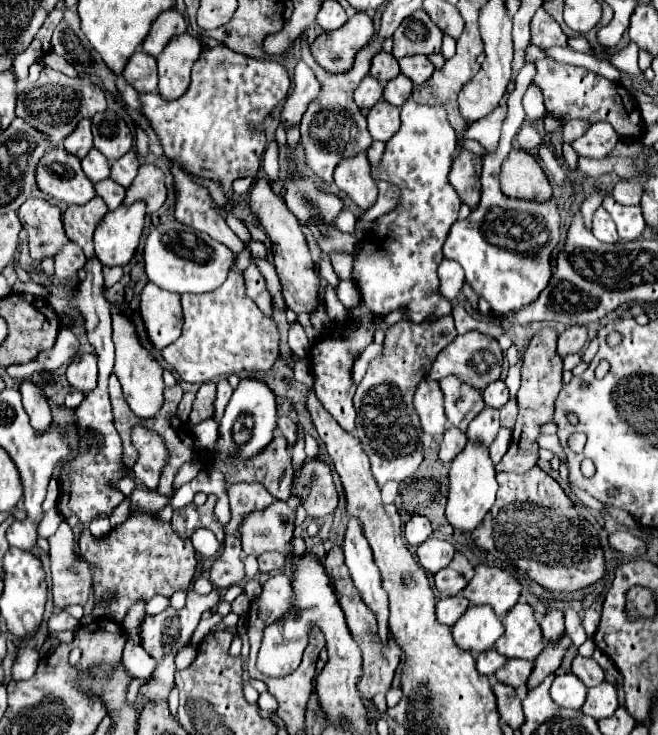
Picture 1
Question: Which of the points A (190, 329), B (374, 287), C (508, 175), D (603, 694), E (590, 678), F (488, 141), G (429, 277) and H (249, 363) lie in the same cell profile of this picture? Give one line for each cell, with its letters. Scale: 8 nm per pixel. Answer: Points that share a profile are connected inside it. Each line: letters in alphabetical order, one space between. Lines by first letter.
A H
B G
C
D
E
F

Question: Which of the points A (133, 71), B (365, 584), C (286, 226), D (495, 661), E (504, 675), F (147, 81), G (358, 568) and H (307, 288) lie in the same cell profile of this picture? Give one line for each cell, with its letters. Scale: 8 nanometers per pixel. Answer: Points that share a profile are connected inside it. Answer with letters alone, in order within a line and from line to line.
A F
B G
C H
D
E

